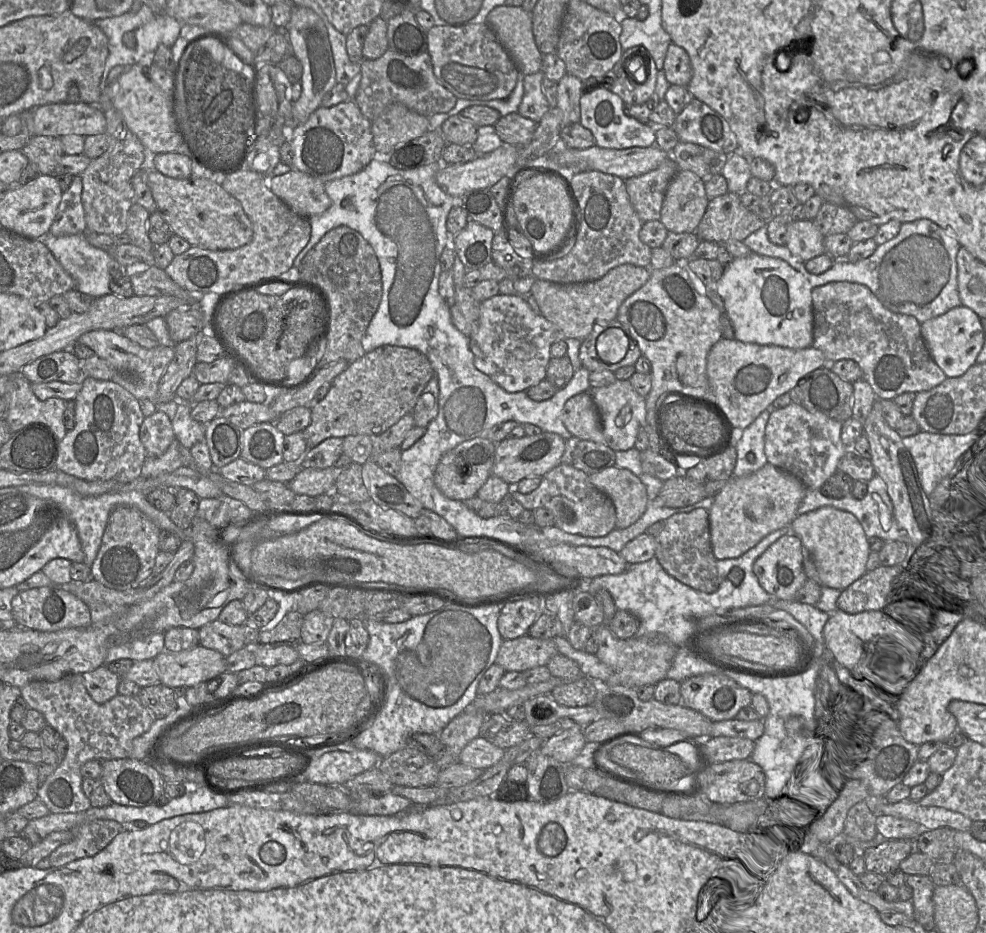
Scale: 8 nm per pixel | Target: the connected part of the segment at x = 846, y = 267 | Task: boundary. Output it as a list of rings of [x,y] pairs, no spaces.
[[[919,219],[901,224],[898,234],[878,245],[875,252],[858,262],[835,260],[827,271],[811,274],[805,262],[793,255],[786,245],[772,243],[766,225],[751,233],[743,243],[752,252],[786,261],[804,275],[812,288],[830,282],[853,282],[865,285],[888,310],[915,317],[920,324],[961,306],[958,292],[956,256],[961,247],[957,237],[929,219]]]

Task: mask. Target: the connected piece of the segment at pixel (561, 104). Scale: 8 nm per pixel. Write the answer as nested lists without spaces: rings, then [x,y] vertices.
[[[566,73],[557,82],[557,106],[562,111],[562,128],[580,122],[582,81]]]

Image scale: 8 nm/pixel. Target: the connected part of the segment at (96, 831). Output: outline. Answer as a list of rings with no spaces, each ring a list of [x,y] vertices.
[[[95,819],[77,826],[73,839],[54,850],[49,856],[52,867],[61,867],[84,857],[94,856],[104,849],[123,829],[112,819]]]

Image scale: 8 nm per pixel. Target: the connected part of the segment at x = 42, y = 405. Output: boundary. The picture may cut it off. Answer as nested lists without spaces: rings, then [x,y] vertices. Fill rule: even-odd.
[[[21,374],[10,375],[7,391],[3,395],[9,403],[6,421],[12,433],[31,424],[47,426],[59,443],[67,434],[63,422],[67,402],[60,398],[40,400],[34,394],[31,383]]]

